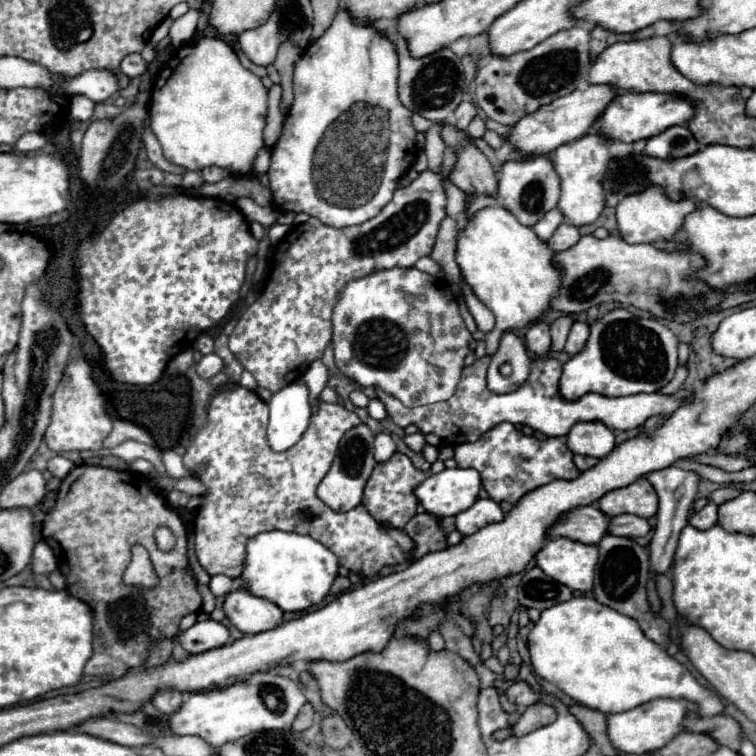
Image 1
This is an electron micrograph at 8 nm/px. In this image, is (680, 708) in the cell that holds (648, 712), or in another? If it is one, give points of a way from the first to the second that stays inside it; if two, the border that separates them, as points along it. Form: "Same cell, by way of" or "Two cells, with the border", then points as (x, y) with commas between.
Same cell, by way of (664, 710)

